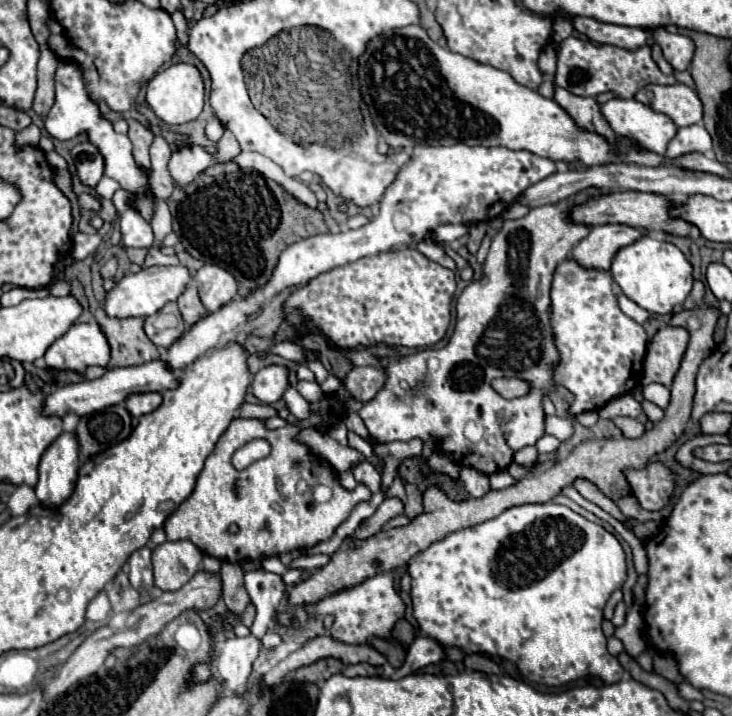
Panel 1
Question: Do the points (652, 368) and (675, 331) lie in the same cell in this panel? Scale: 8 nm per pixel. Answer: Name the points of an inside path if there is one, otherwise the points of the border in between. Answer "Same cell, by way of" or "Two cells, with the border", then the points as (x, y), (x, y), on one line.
Same cell, by way of (651, 352)

